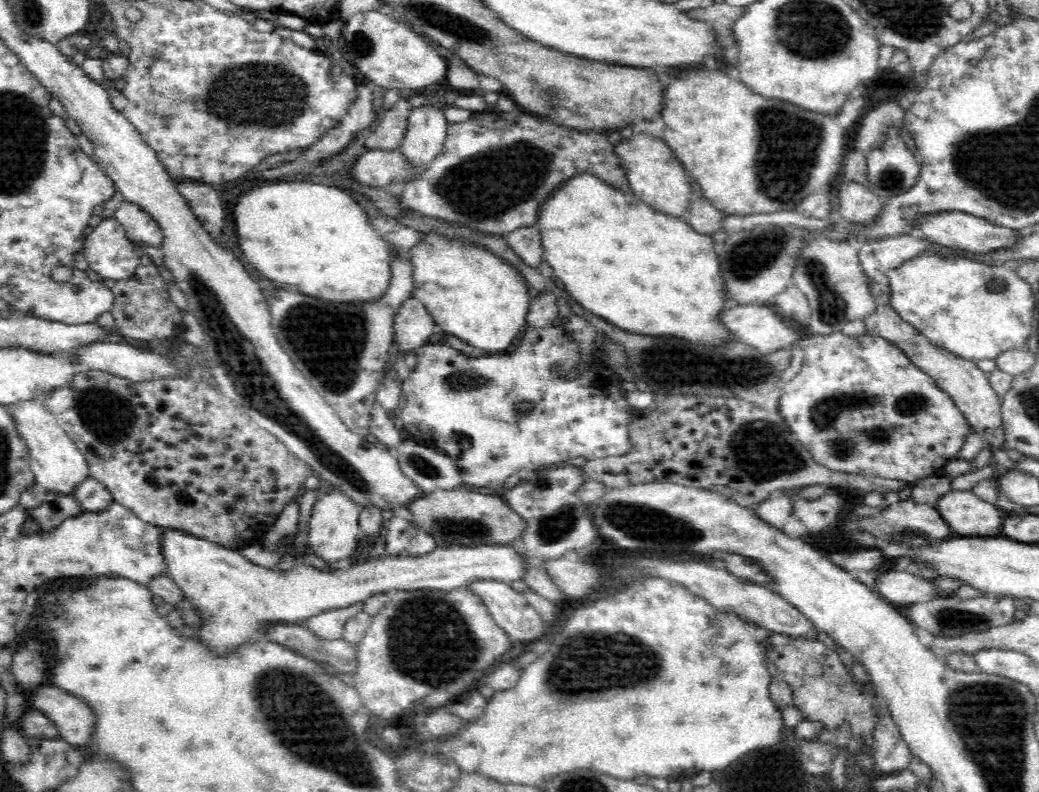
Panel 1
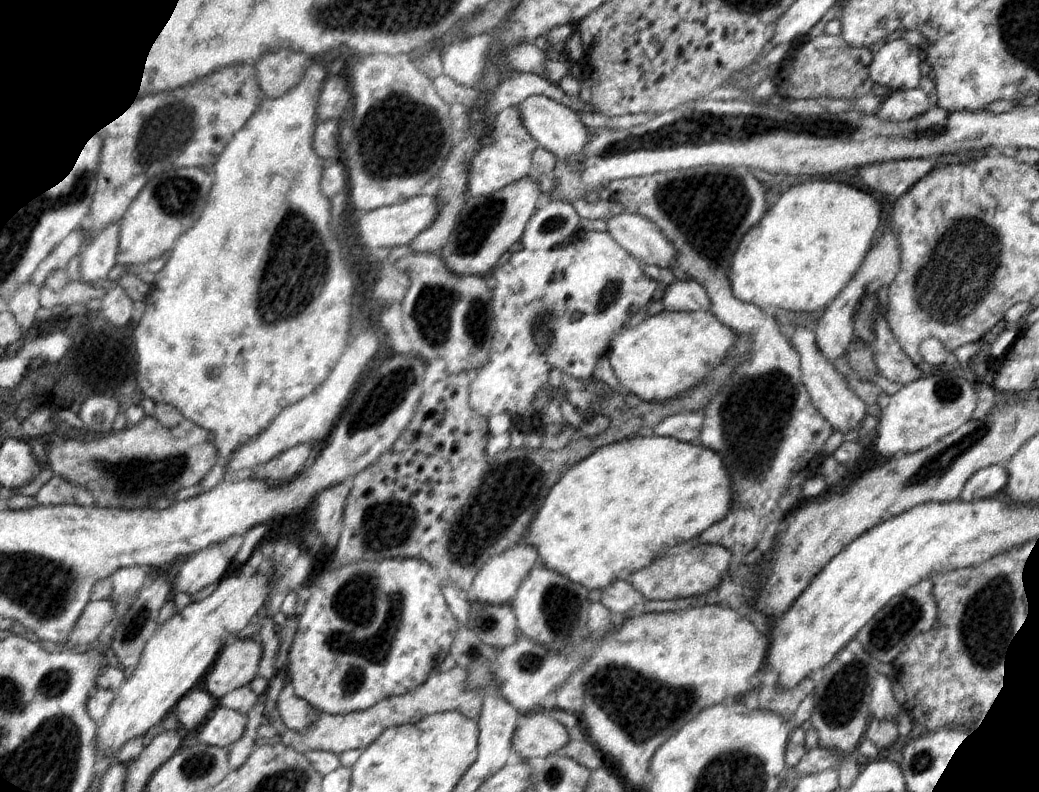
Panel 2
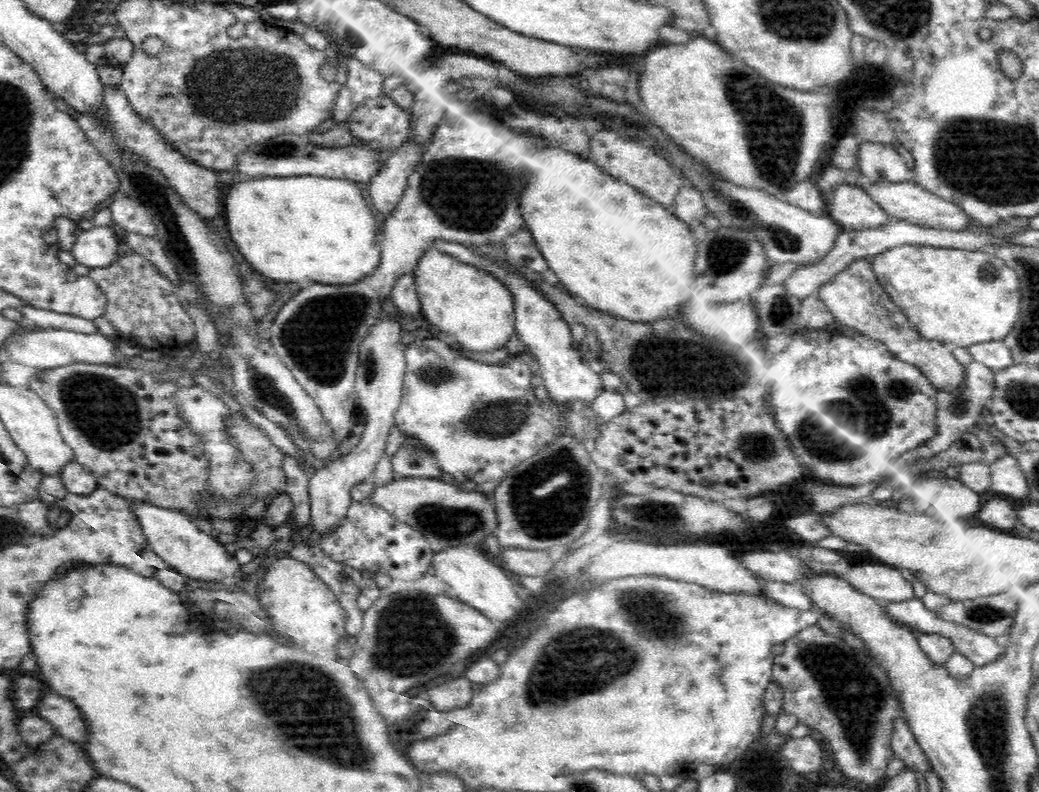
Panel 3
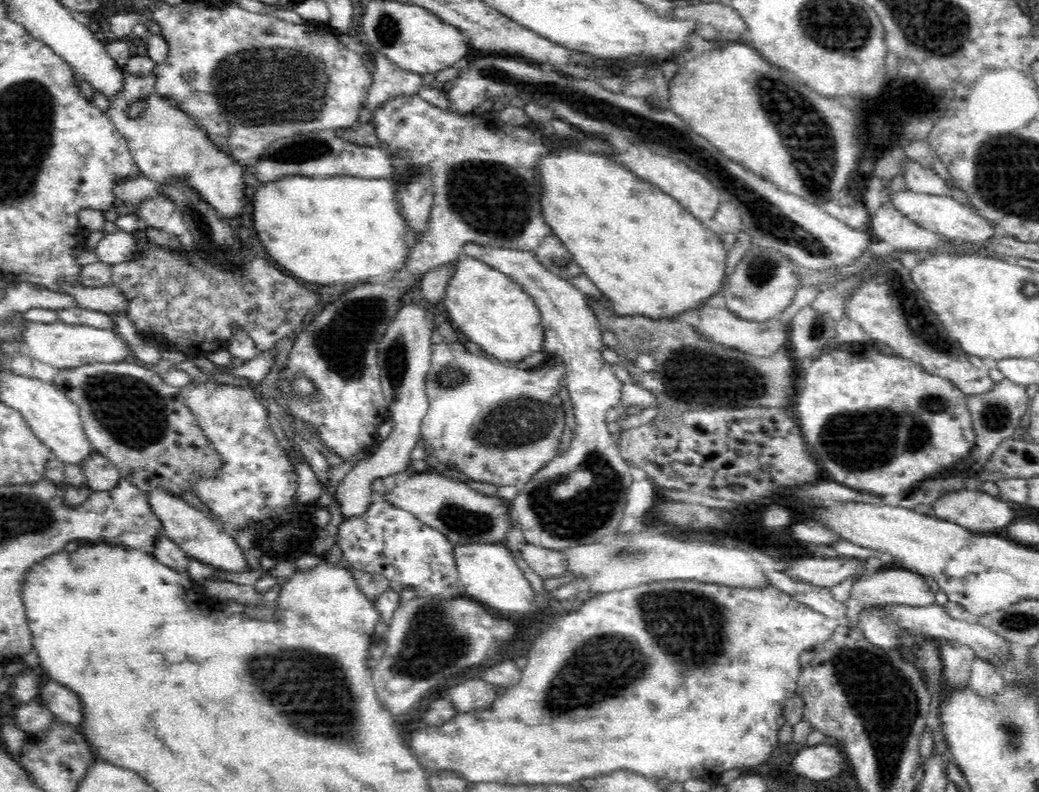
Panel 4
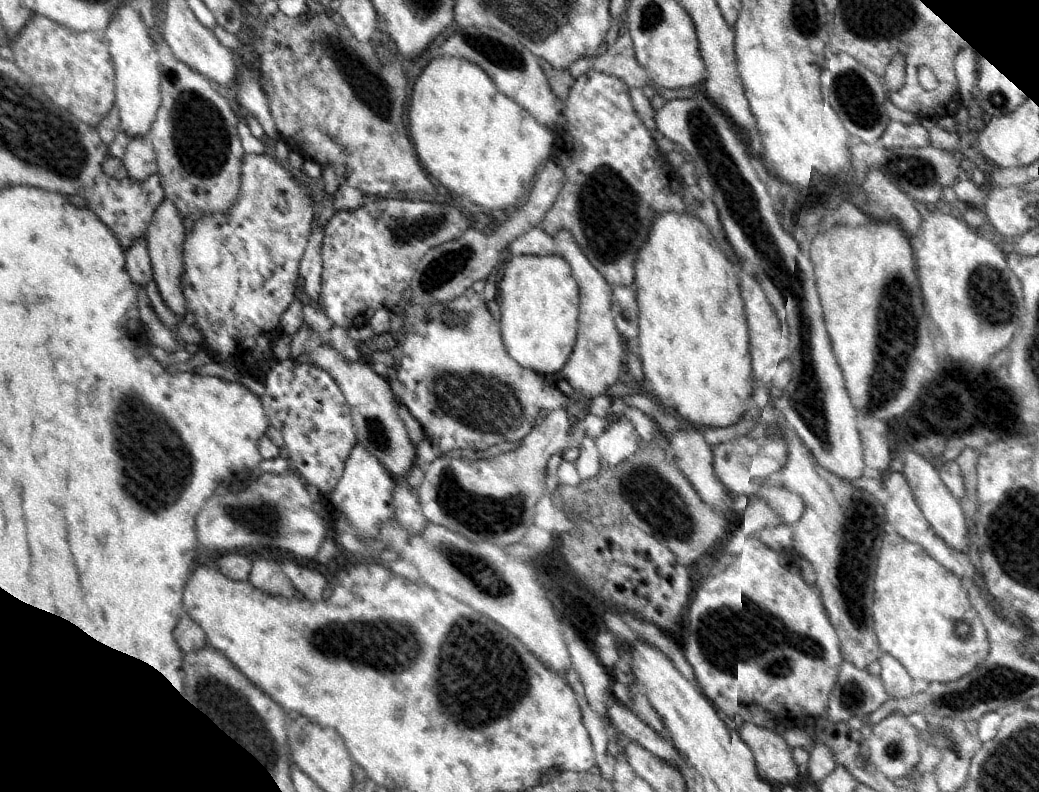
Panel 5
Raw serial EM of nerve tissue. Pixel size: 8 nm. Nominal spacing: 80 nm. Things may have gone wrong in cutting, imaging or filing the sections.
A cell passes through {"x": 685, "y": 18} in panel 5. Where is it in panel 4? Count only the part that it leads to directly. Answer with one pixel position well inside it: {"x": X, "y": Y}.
{"x": 415, "y": 41}

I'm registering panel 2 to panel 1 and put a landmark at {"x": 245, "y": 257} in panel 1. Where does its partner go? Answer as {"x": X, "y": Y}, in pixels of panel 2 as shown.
{"x": 819, "y": 180}

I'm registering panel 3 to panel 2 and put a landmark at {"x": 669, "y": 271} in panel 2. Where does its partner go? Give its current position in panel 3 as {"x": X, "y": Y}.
{"x": 395, "y": 337}

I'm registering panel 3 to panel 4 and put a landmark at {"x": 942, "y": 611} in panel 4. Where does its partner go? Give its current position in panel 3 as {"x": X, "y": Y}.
{"x": 916, "y": 603}

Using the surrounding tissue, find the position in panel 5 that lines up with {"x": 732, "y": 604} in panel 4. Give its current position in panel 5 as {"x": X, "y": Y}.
{"x": 526, "y": 683}

